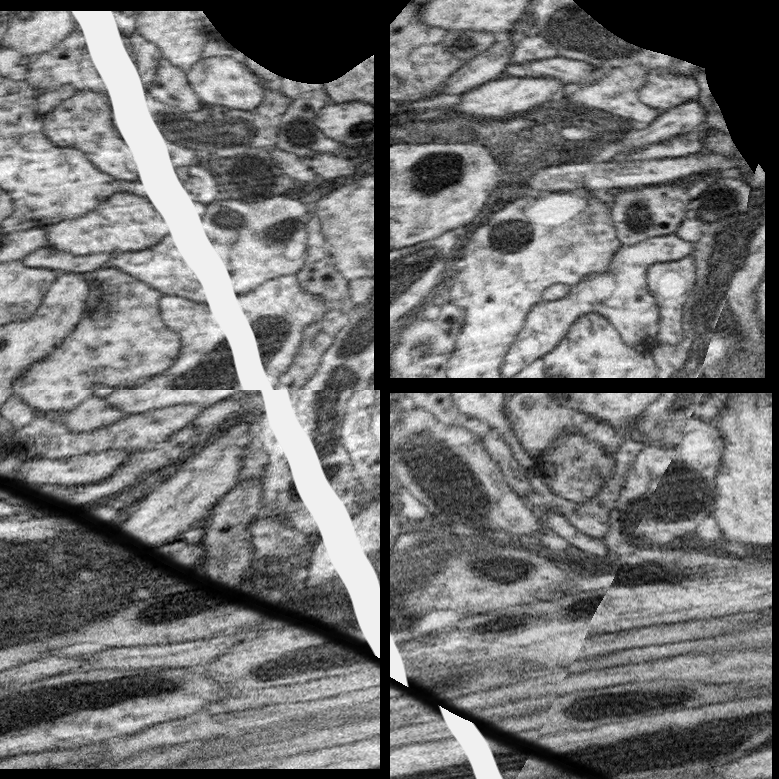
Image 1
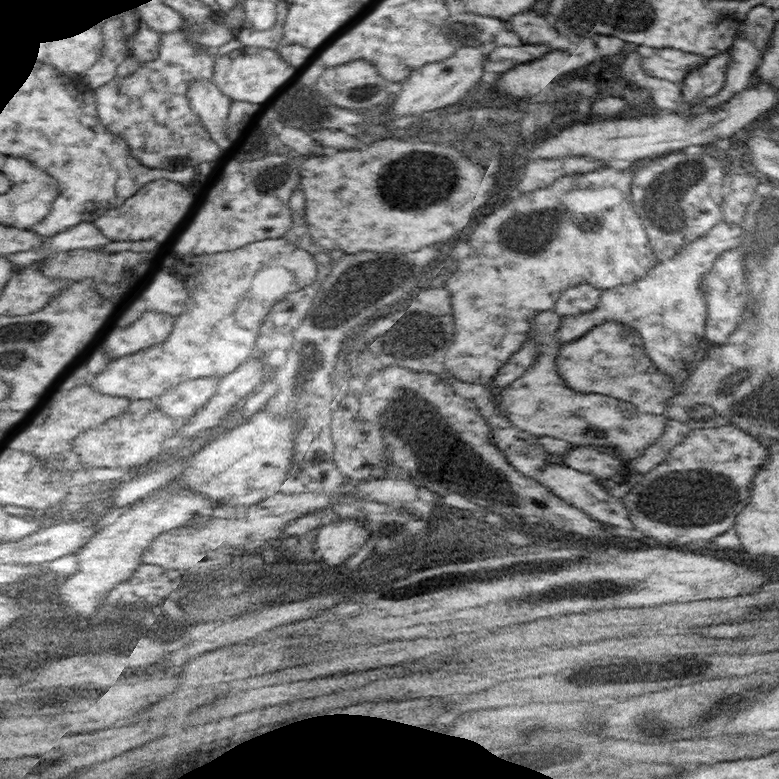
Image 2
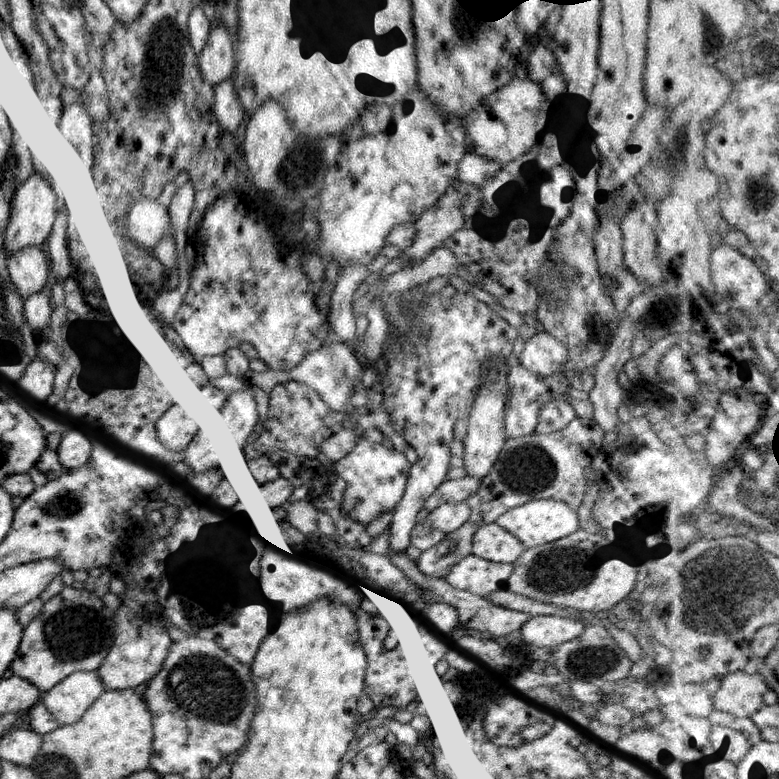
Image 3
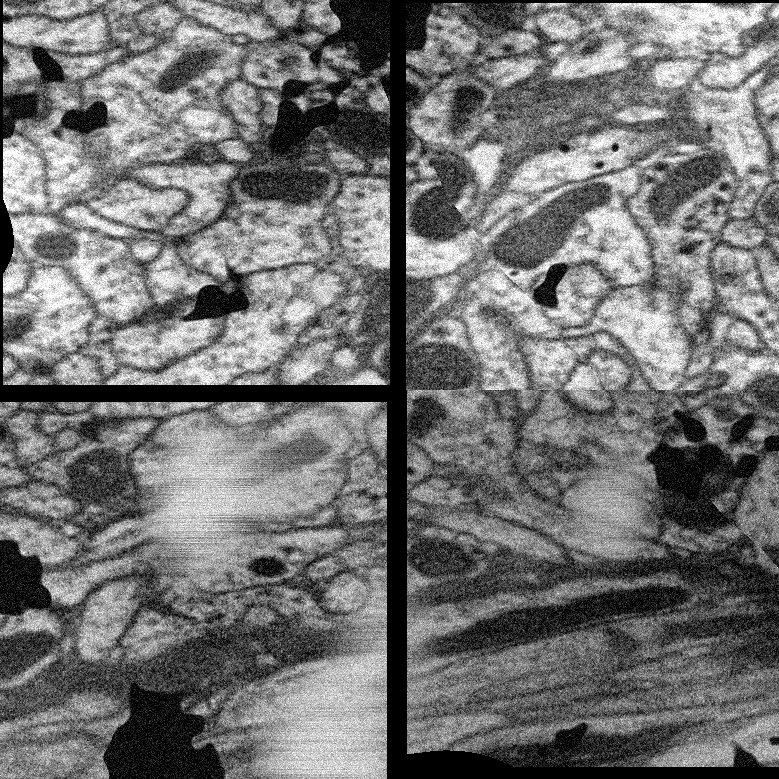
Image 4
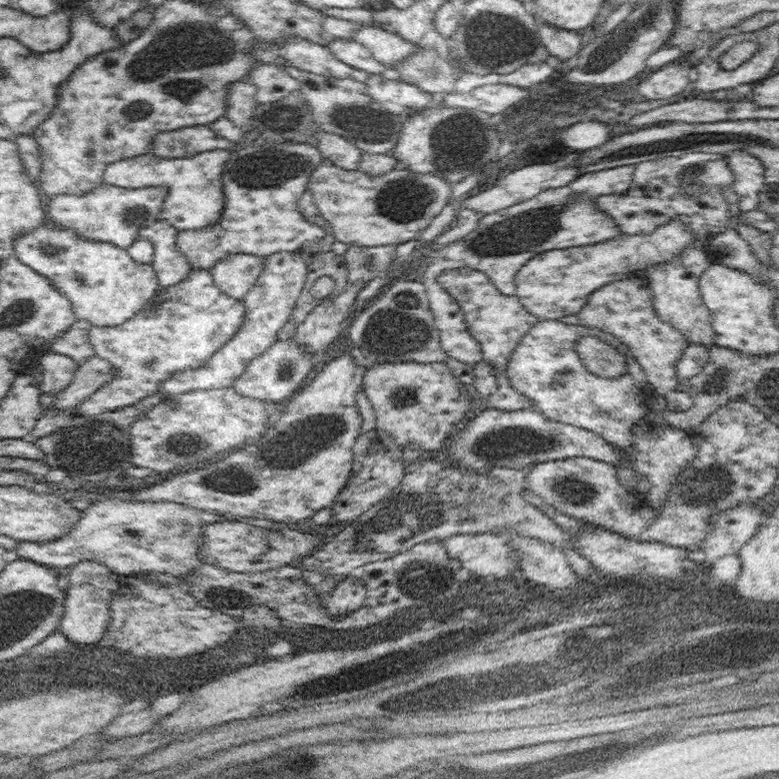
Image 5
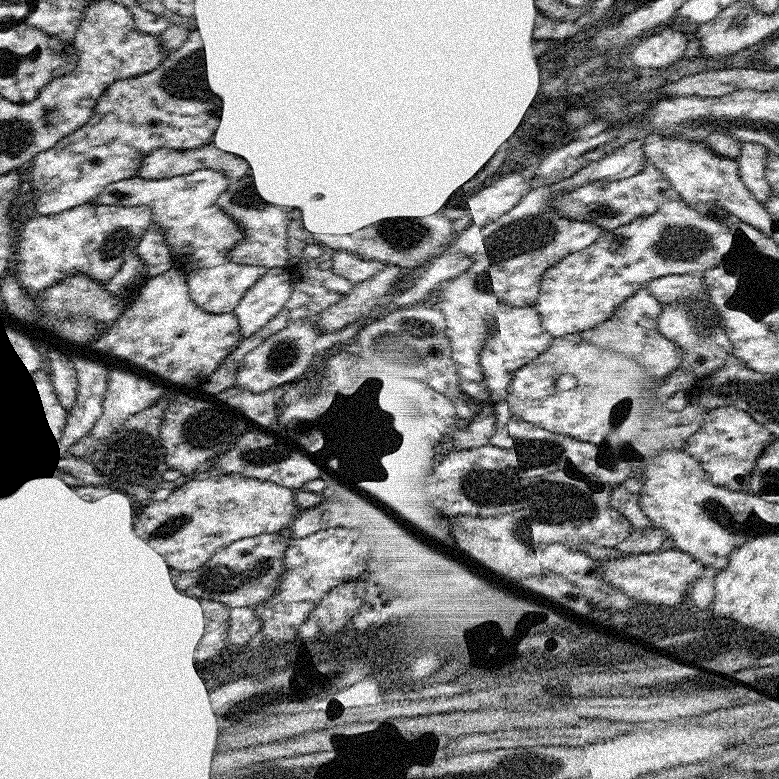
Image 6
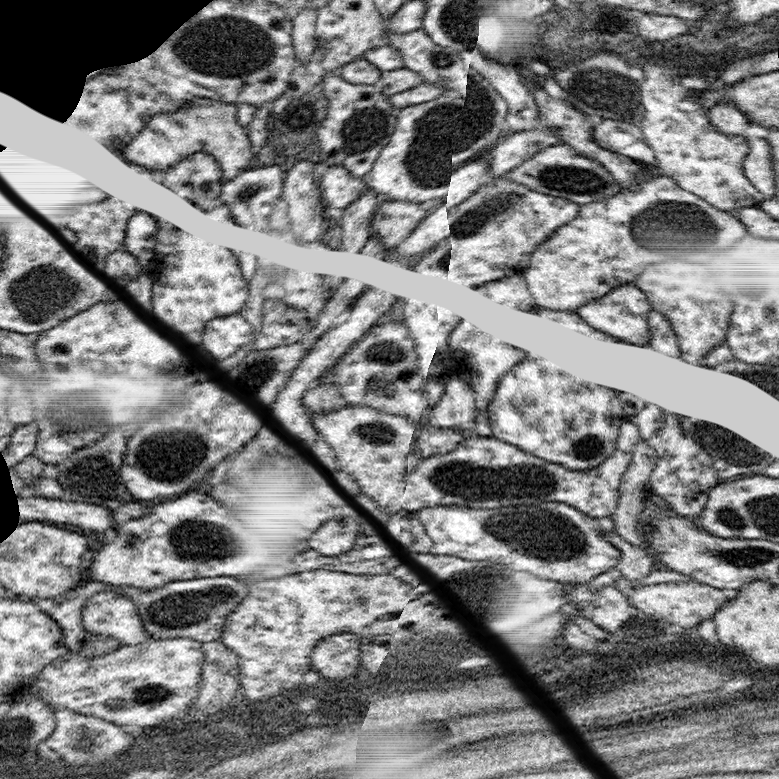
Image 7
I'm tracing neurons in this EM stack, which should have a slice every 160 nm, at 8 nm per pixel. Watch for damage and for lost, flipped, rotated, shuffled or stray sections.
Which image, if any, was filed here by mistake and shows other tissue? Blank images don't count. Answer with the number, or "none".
3

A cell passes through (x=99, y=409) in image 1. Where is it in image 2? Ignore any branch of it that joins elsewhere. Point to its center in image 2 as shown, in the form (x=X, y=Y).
(x=53, y=442)

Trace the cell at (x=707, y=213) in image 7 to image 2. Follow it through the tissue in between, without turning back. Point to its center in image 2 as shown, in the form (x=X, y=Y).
(x=582, y=298)

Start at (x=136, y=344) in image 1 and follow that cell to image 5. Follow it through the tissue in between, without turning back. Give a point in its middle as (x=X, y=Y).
(x=58, y=371)

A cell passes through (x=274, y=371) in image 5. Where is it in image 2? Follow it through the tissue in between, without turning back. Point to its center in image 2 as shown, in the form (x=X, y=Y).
(x=185, y=399)

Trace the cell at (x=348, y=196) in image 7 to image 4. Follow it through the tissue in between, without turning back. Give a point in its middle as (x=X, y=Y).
(x=341, y=159)

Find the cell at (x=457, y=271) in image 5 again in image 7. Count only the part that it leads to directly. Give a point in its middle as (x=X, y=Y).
(x=486, y=343)

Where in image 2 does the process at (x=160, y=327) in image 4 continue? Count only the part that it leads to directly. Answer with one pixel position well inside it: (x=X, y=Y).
(x=151, y=328)

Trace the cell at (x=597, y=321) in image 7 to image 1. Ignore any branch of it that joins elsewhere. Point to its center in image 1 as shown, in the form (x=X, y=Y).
(x=623, y=294)

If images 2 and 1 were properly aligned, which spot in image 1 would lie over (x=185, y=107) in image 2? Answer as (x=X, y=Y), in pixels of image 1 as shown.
(x=166, y=108)

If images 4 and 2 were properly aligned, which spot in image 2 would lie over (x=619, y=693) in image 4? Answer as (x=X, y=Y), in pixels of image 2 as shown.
(x=601, y=672)

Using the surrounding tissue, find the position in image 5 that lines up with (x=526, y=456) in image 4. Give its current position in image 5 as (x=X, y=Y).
(x=503, y=434)

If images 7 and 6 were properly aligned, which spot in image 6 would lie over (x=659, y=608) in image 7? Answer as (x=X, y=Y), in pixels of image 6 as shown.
(x=663, y=589)

